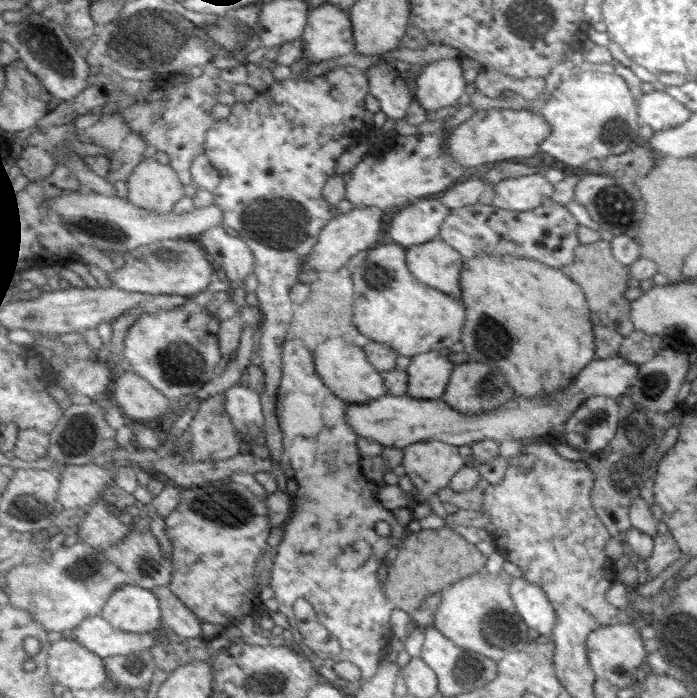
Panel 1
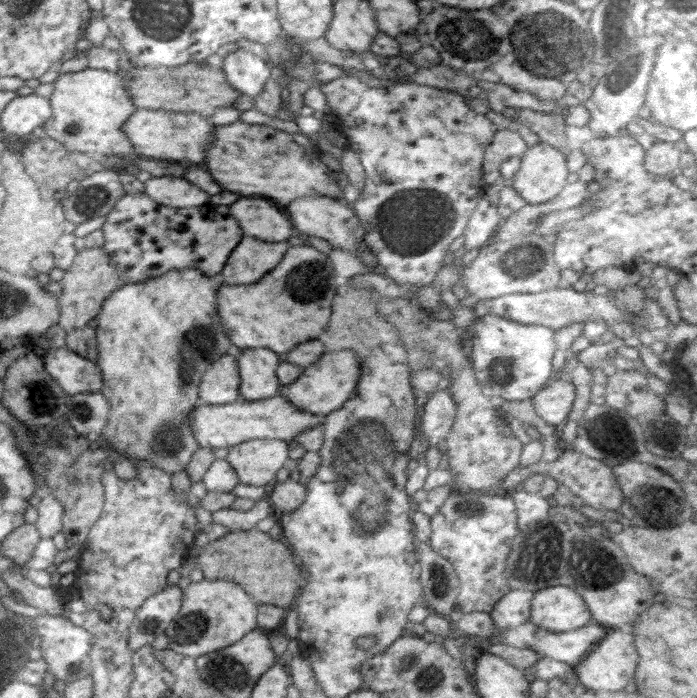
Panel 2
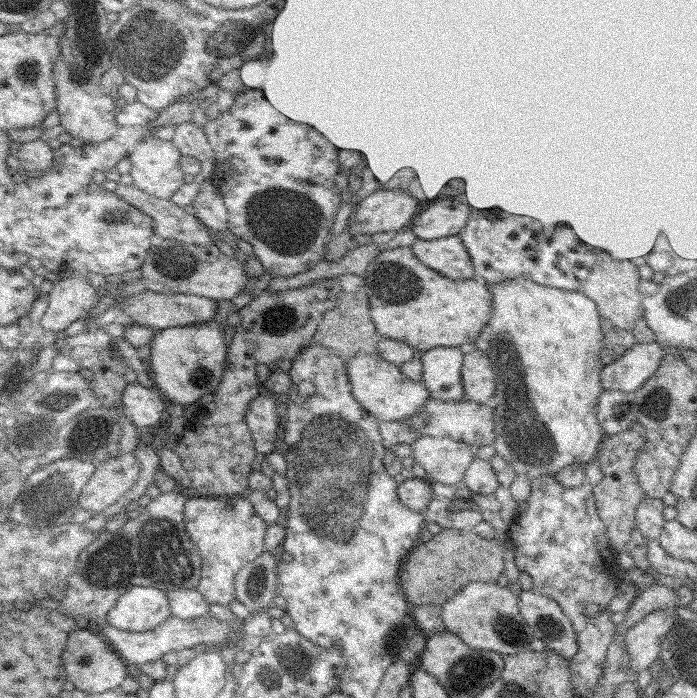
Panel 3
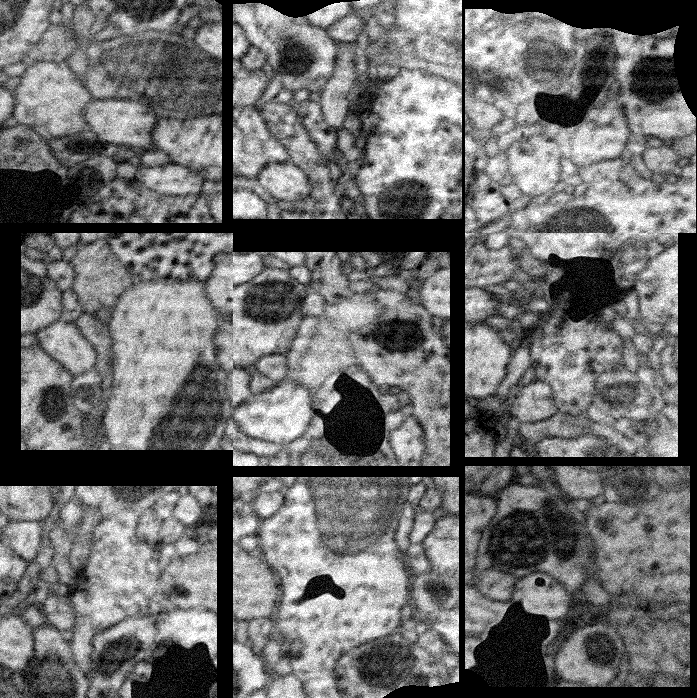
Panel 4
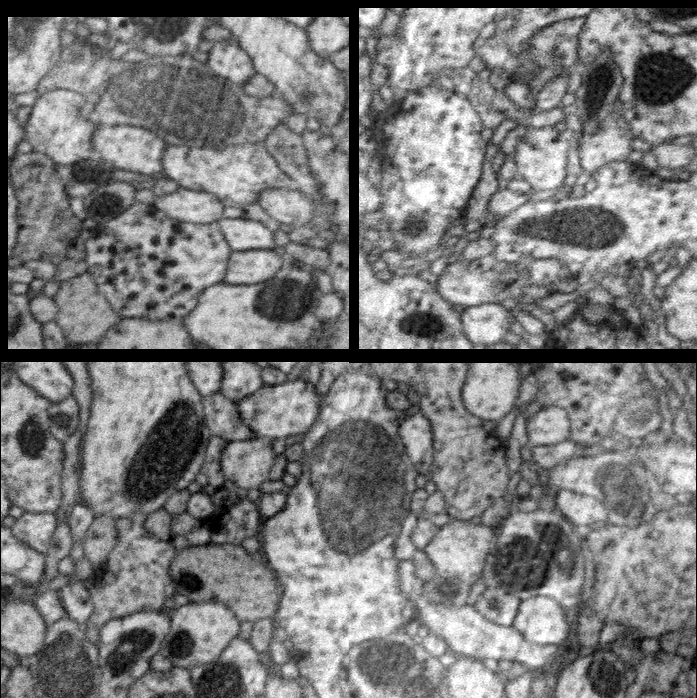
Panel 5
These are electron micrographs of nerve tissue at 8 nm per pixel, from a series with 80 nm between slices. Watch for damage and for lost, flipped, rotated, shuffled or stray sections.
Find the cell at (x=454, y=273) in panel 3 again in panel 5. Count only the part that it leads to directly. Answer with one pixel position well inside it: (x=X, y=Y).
(x=245, y=268)

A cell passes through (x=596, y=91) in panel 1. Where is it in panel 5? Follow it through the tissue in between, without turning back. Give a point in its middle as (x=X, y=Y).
(x=54, y=128)

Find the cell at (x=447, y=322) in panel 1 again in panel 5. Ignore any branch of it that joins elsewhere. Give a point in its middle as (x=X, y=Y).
(x=247, y=324)

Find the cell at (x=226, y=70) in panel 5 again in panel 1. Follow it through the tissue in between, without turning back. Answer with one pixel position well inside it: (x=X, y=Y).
(x=439, y=84)

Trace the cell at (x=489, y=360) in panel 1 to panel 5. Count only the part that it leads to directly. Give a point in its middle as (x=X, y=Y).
(x=147, y=436)

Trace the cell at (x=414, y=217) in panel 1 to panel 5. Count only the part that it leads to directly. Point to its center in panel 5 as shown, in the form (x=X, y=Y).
(x=241, y=235)

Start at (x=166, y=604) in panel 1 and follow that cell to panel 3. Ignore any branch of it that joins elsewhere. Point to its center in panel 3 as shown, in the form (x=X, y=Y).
(x=188, y=604)

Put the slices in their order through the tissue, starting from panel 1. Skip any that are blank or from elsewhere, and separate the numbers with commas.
1, 2, 3, 4, 5

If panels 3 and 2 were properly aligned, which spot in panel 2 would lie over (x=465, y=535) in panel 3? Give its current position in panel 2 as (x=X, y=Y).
(x=231, y=535)

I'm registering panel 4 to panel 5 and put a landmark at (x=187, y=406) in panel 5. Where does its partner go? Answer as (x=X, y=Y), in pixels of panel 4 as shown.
(x=206, y=378)

